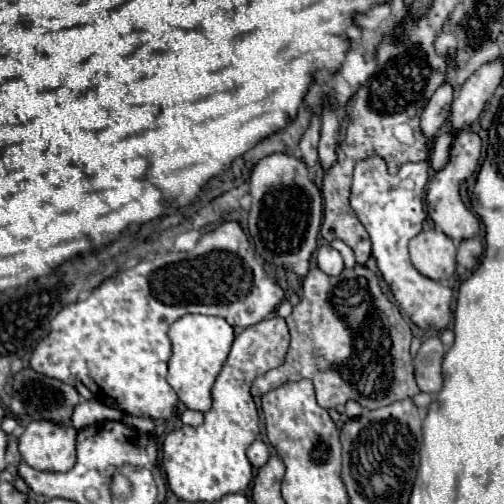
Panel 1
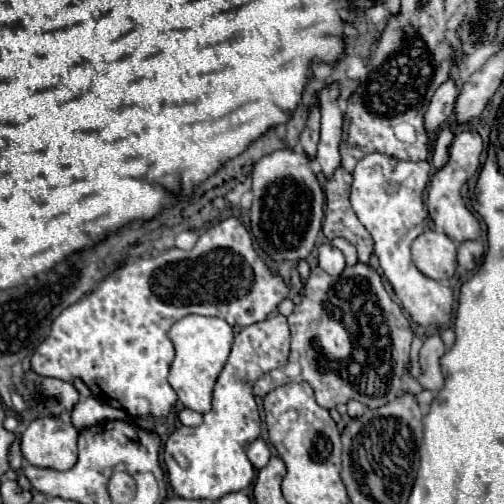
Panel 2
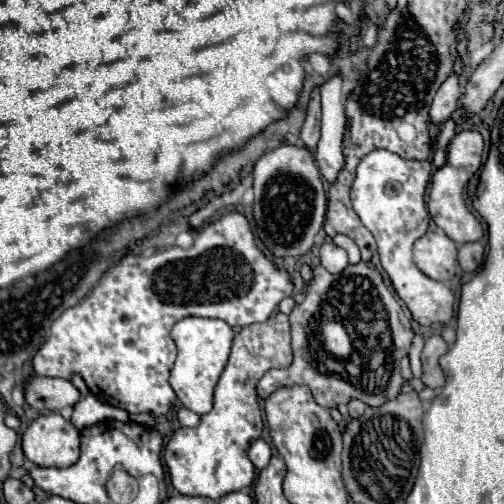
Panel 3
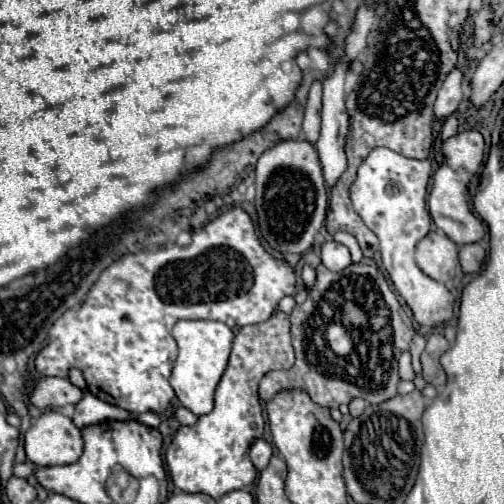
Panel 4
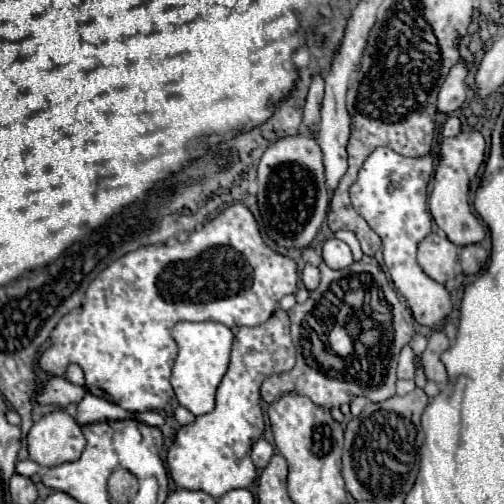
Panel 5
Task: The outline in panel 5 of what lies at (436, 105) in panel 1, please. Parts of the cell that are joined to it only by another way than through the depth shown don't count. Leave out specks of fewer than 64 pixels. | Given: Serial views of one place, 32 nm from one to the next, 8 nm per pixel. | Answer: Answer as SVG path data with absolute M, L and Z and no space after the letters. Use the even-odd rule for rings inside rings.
M460 58L452 66L444 86L440 88L440 94L438 94L438 110L440 112L454 112L464 104L464 100L466 100L466 84L464 84L466 76L468 76L468 64Z

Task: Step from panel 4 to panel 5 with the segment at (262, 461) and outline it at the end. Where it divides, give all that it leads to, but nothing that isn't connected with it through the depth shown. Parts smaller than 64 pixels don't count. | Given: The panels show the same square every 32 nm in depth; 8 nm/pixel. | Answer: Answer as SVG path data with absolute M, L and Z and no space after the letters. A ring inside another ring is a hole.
M264 438L254 442L254 446L252 446L252 460L254 460L256 468L260 468L260 470L266 468L270 464L272 454L274 454L274 448Z

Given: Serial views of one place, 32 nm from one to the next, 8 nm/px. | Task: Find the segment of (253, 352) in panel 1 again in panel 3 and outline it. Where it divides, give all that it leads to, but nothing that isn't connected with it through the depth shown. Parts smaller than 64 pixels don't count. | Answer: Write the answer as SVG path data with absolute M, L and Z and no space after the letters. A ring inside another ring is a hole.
M276 312L266 322L244 326L232 344L230 360L214 390L212 412L200 418L196 428L178 428L166 446L164 462L172 486L186 496L208 496L218 500L228 492L242 490L254 482L256 468L248 458L250 444L262 434L262 414L258 406L256 384L270 368L288 368L292 364L290 322Z

